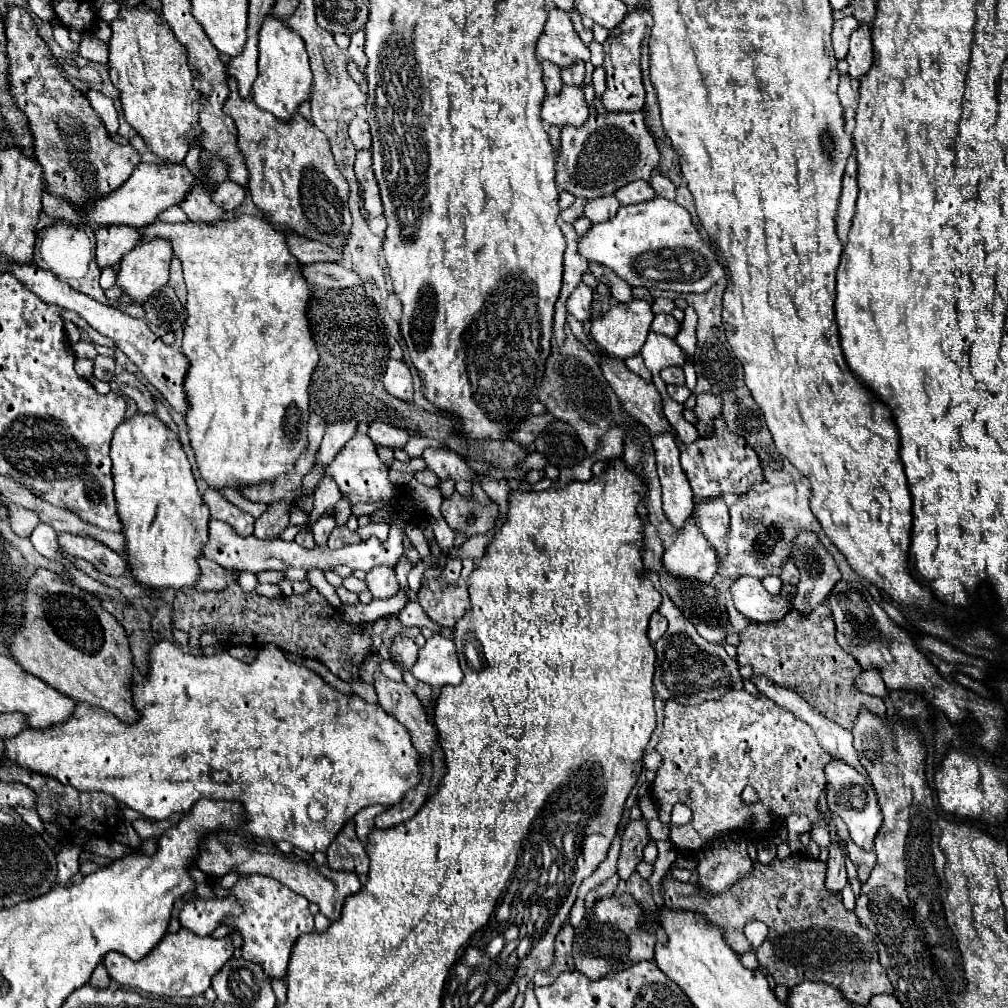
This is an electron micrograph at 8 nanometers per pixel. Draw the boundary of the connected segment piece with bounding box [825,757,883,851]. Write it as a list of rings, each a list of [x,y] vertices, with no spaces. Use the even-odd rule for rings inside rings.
[[[837,757],[831,759],[831,763],[825,767],[827,773],[827,805],[833,813],[837,813],[847,829],[849,829],[849,837],[865,851],[873,849],[873,839],[881,827],[881,809],[877,803],[877,793],[871,785],[871,781],[859,773],[857,769],[851,769],[851,765],[847,765],[845,761],[839,761]]]

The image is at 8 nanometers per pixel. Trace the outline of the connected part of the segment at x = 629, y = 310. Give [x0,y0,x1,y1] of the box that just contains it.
[591,299,653,359]

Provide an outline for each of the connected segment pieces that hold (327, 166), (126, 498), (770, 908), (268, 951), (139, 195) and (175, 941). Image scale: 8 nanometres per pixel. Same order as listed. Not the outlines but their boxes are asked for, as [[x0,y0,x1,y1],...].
[[223,77,351,251],[111,415,209,591],[663,855,893,1005],[213,875,313,979],[43,161,195,229],[103,929,233,997]]

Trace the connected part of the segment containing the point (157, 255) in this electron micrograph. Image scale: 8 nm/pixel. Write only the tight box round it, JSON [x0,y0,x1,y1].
[117,239,173,305]

